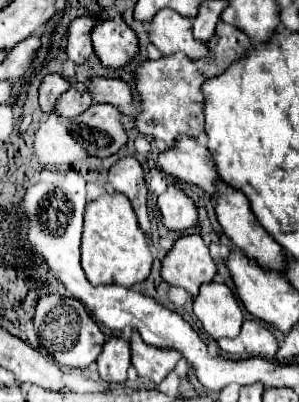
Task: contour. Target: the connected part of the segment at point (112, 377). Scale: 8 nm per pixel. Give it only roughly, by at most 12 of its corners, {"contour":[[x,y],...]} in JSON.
{"contour":[[105,341],[97,367],[101,379],[125,383],[131,365],[129,343]]}

